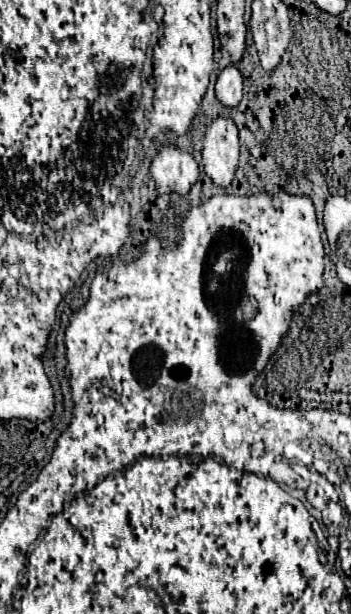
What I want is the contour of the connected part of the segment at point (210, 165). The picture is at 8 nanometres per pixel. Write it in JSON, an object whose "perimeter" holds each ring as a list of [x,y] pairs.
{"perimeter":[[[219,117],[203,139],[203,171],[217,185],[227,189],[235,179],[239,163],[239,137],[231,119]]]}

